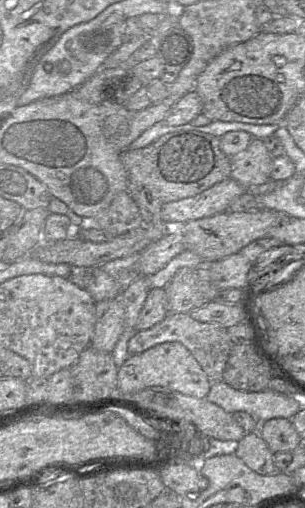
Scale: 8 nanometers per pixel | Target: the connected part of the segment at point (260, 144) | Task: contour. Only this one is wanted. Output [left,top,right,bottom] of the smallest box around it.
[231,138,273,187]

